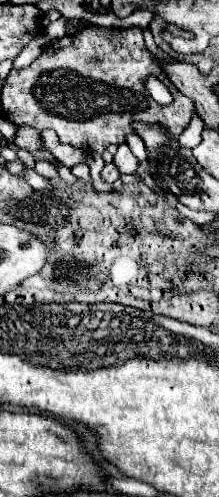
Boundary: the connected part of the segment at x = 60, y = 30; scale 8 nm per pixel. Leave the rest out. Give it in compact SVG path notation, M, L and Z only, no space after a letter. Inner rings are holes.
M61 16L46 28L45 31L50 41L58 40L66 35L65 22L66 18Z

